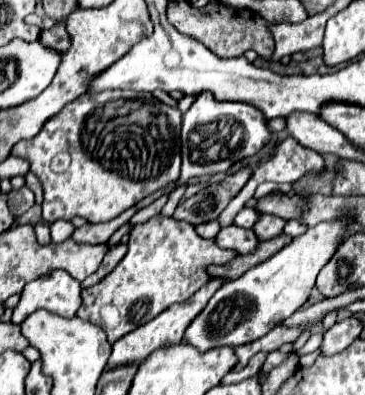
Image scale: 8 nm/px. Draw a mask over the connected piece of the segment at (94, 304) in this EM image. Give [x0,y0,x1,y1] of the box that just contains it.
[77,215,239,343]

